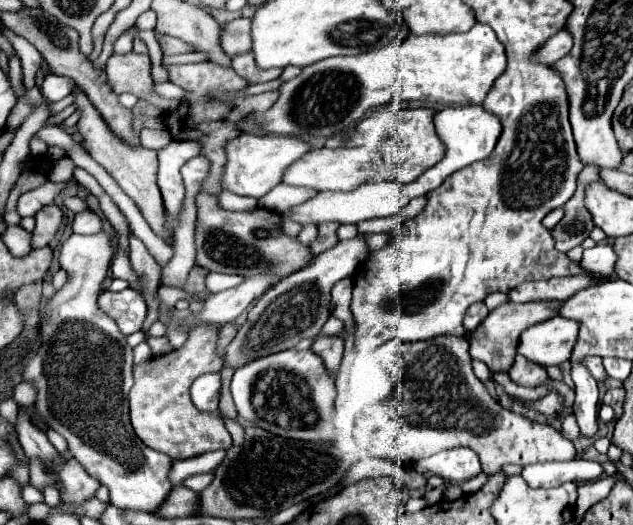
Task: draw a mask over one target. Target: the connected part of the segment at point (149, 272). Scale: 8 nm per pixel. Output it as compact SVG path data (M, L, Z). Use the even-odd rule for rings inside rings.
M130 236L130 262L132 268L138 276L138 284L130 284L130 288L136 288L142 292L146 306L148 306L148 316L144 320L142 332L148 332L148 328L158 320L158 302L156 302L156 290L160 286L160 266L148 252L142 240L136 236Z

